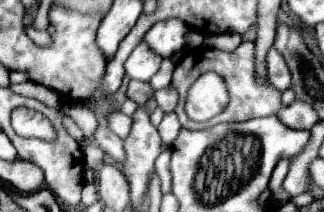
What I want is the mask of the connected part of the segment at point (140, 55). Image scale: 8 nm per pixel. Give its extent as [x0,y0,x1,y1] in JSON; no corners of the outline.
[125,42,161,82]

